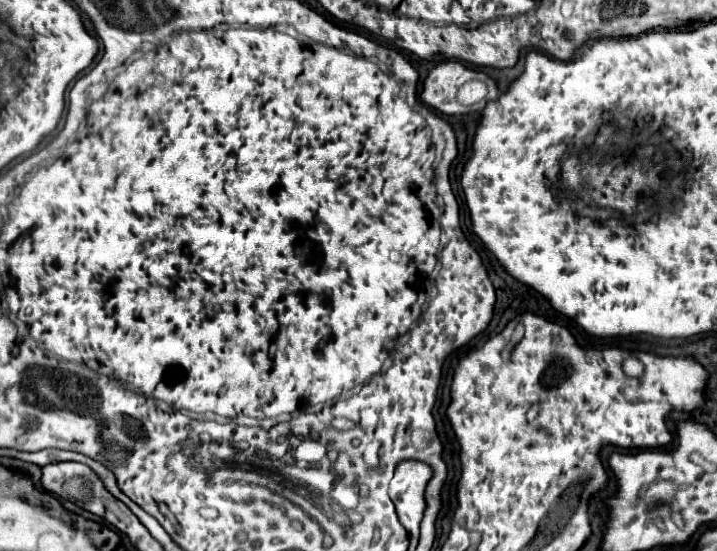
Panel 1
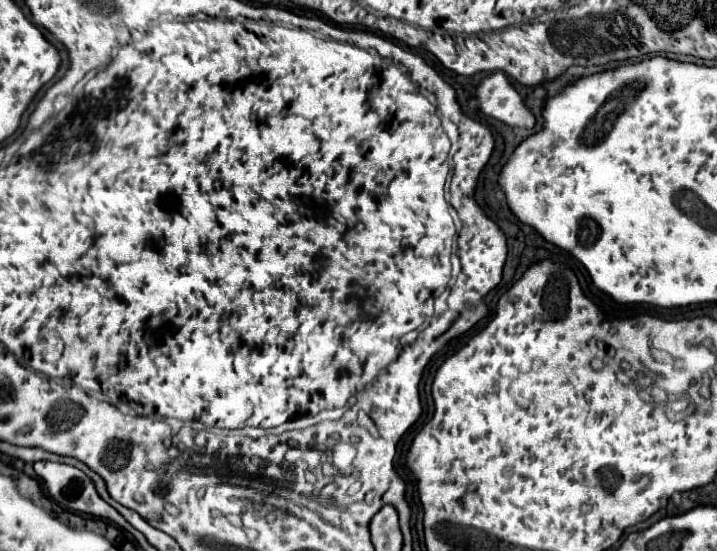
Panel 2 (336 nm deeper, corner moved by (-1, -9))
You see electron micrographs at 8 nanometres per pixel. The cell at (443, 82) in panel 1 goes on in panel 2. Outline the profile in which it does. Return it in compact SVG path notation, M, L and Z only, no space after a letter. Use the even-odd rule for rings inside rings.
M504 72L484 78L476 90L478 106L486 116L492 116L514 128L534 128L536 116L524 104L522 96Z

